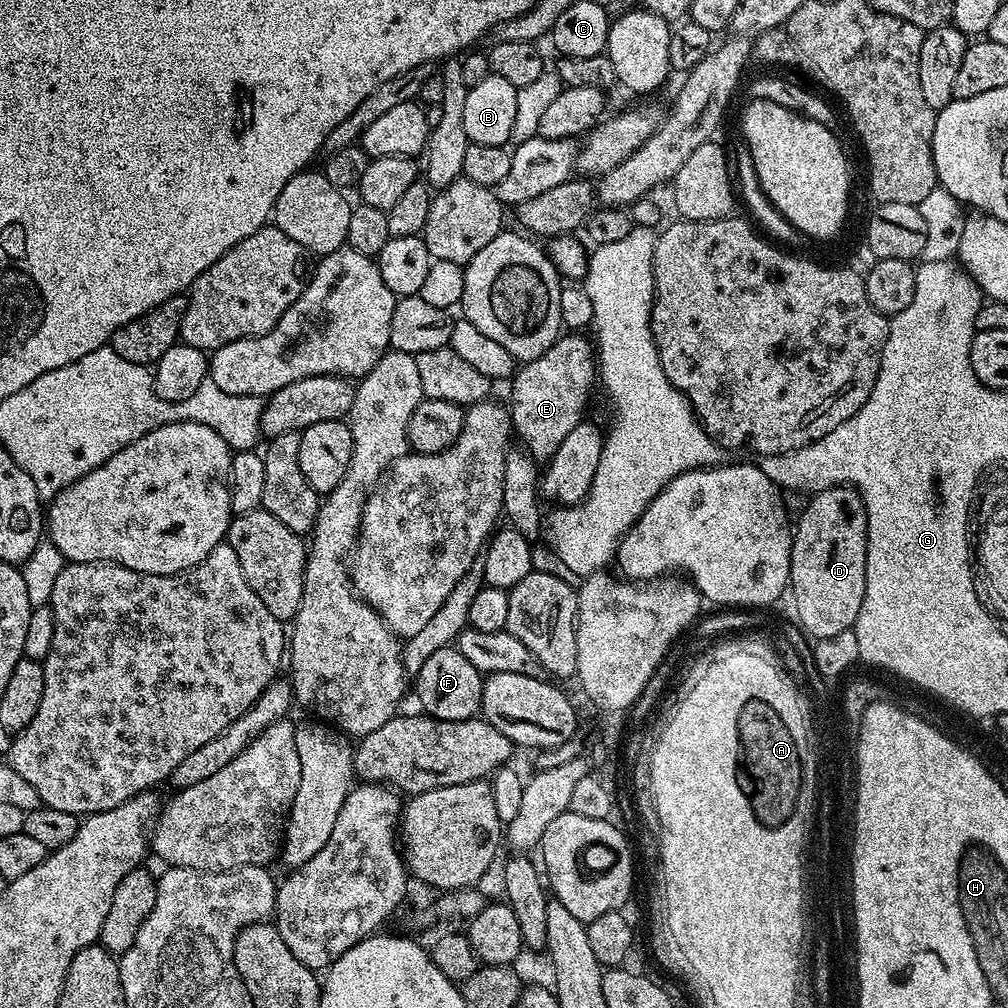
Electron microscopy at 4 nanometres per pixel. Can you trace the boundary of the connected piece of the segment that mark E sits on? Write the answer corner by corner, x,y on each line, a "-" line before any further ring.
584,334
561,335
542,355
527,361
511,377
512,430
515,439
518,438
525,444
521,445
533,461
551,460
558,446
562,446
566,434
570,434
570,430
582,423
592,383
595,385
597,380
598,364
594,359
594,348
589,337
587,340

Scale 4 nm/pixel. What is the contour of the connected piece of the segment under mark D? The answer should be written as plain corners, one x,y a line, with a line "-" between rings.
851,486
824,488
809,500
800,521
794,524
788,579
799,627
809,637
821,640
849,631
858,610
862,610
866,598
868,519
859,492

